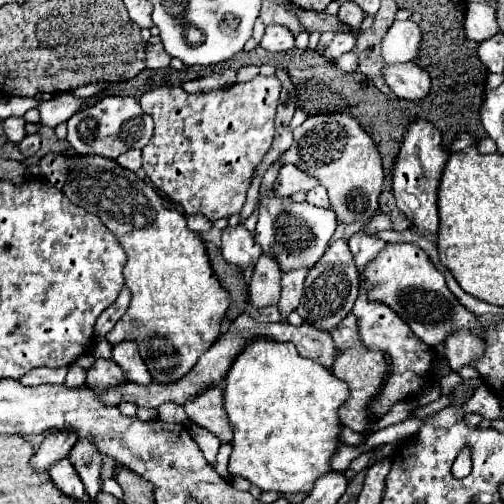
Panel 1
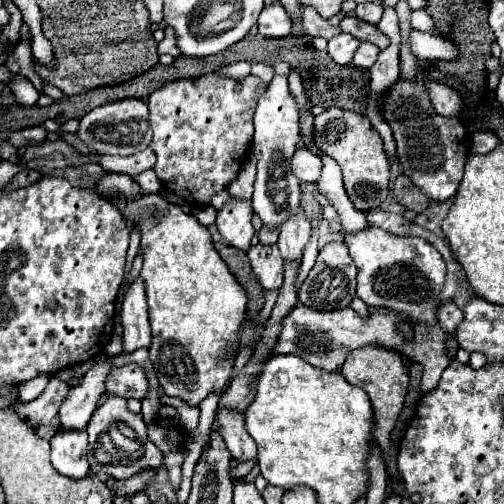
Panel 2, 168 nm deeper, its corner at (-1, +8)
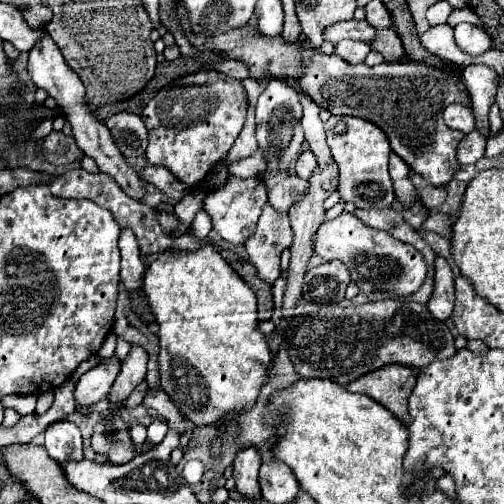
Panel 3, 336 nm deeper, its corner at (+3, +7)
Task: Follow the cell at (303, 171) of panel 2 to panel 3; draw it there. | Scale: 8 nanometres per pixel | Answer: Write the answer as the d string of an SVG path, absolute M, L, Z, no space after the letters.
M304 151L298 161L296 161L296 173L302 177L302 179L310 179L310 173L314 171L314 165L316 165L316 157L312 151Z

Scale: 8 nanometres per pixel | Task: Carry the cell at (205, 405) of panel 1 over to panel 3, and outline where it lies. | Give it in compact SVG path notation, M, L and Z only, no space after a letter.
M248 447L236 453L234 457L234 481L236 489L246 501L258 501L262 499L262 493L258 489L258 471L262 465L262 455L256 451L256 447Z

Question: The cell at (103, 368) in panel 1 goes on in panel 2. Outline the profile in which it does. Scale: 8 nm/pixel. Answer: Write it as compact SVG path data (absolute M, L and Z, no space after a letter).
M134 362L124 366L114 366L106 376L106 394L142 400L146 390L148 390L146 374Z

